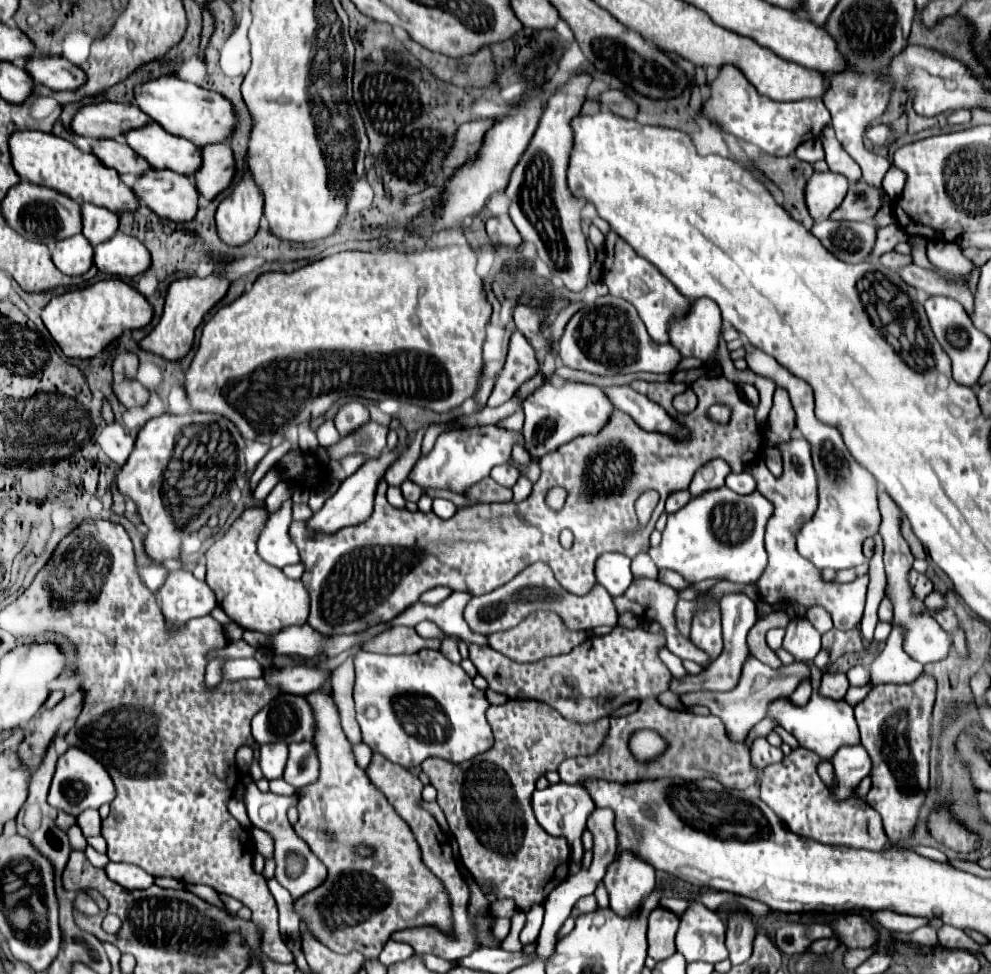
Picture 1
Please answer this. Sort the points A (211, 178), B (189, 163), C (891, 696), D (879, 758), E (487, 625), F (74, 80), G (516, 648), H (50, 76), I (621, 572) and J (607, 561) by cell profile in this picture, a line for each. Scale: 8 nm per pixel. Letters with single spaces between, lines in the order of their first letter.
A
B
C D
E
F H
G
I J

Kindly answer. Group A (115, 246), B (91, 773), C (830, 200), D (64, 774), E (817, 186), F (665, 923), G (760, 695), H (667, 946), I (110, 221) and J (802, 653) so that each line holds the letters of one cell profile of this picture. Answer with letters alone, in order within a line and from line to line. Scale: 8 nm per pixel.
A
B D
C E
F H
G
I
J

